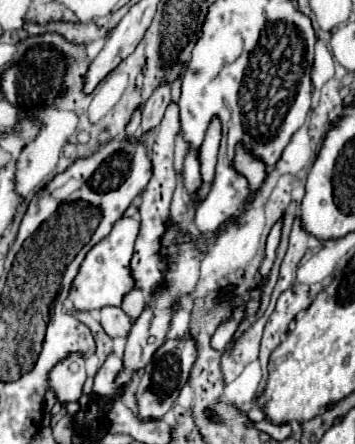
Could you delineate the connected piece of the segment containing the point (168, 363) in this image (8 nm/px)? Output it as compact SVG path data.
M175 339L165 341L157 353L153 355L153 369L151 369L151 383L149 387L139 395L137 393L137 405L139 405L139 417L141 419L161 419L175 403L181 385L189 377L189 371L197 359L197 345L193 339L187 339L185 343L179 343Z

